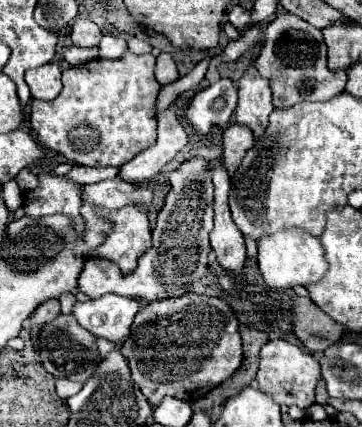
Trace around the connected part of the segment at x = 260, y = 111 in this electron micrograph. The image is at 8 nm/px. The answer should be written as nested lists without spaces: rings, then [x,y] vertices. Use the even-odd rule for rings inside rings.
[[[251,60],[237,84],[239,84],[239,104],[235,110],[235,120],[239,124],[249,126],[253,134],[259,136],[265,132],[267,118],[273,110],[269,80],[257,72],[255,60]]]

